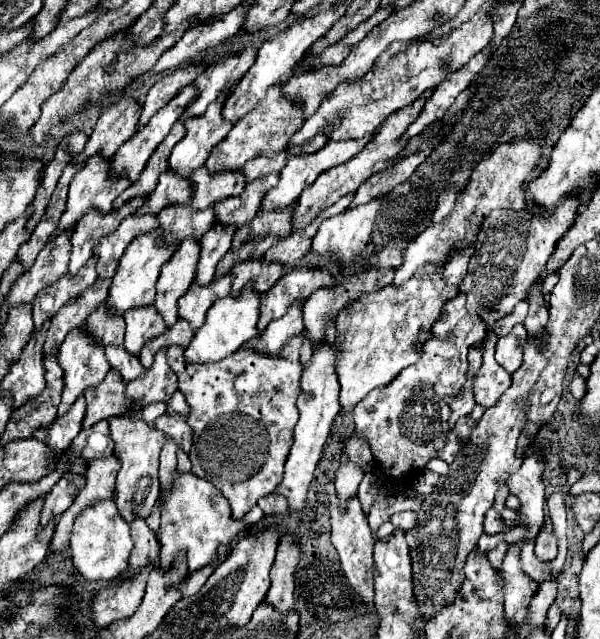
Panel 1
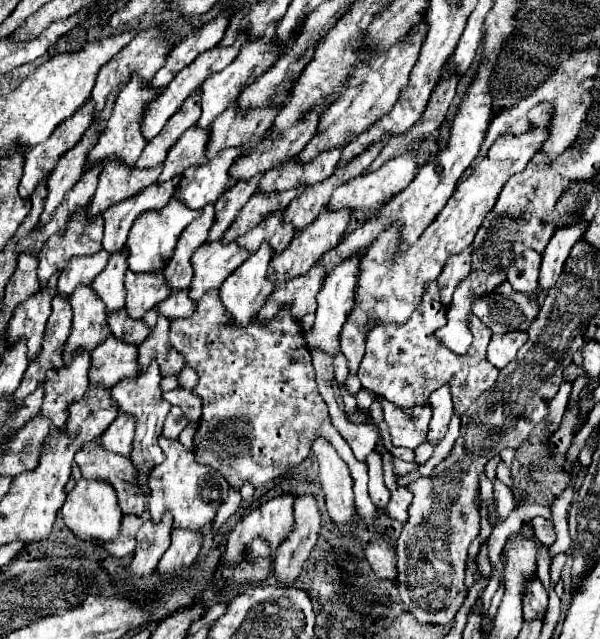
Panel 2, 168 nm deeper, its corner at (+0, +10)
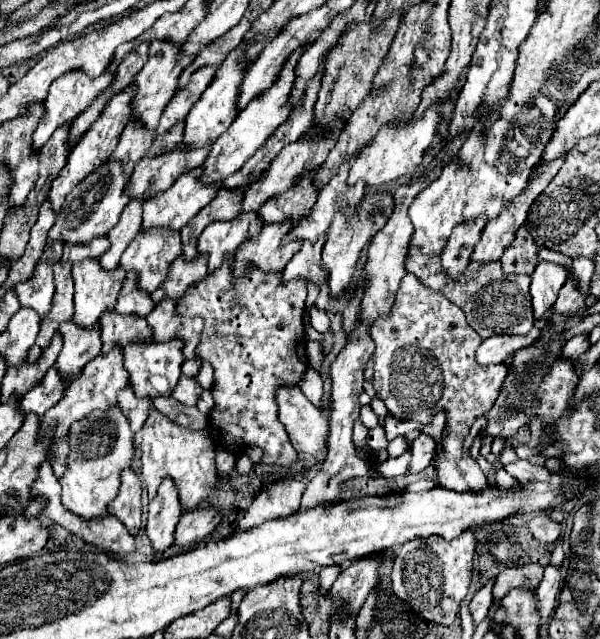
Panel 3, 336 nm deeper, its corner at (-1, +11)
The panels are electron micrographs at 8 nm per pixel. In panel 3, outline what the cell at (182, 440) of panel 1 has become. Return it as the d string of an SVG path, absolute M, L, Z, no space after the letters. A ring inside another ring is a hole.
M181 377L181 381L177 383L177 387L173 389L173 397L177 399L177 401L181 401L181 403L185 403L185 405L195 405L197 403L197 399L199 399L199 395L201 395L201 391L203 391L203 387L197 383L197 379L193 379L193 377Z

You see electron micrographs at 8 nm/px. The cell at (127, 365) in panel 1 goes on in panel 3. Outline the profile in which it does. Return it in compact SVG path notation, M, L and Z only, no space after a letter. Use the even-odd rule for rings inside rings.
M127 277L123 283L123 289L119 293L115 311L121 315L141 315L147 317L151 313L151 309L155 307L153 299L149 293L141 293L141 289L137 289L137 281L133 281L133 277Z

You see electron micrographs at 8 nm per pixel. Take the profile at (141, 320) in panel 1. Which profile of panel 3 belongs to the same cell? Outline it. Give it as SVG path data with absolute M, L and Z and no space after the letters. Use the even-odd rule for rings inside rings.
M141 229L139 235L131 241L129 249L125 249L121 257L121 267L125 271L135 271L139 277L141 289L153 293L167 277L167 269L175 257L181 255L181 237L179 233L169 233L169 229Z

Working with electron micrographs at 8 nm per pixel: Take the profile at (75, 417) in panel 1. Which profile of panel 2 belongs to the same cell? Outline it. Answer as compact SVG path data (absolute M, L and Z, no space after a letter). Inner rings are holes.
M80 352L60 372L48 372L40 414L50 418L54 428L64 428L68 422L68 406L84 398L88 390L88 368L88 354Z

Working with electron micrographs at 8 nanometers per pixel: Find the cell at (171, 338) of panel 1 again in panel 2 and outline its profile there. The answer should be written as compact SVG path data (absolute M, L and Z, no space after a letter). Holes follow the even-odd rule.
M182 290L182 292L170 294L158 306L158 316L166 316L168 320L174 320L174 318L190 318L194 310L196 310L196 302L192 302L188 298L188 290Z

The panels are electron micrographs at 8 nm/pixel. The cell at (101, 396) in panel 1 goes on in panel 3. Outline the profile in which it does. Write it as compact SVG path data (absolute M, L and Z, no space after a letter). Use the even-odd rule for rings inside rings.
M115 311L105 313L99 321L101 325L101 341L103 341L103 353L113 349L113 345L119 341L121 345L127 345L131 341L149 341L153 337L147 321L143 317L121 317Z

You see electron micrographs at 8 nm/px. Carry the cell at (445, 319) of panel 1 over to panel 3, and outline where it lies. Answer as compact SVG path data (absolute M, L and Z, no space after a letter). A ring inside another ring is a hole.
M477 217L477 221L471 221L469 225L453 227L453 233L449 235L449 241L441 253L441 261L453 279L457 279L469 265L473 245L479 241L485 223L485 217Z

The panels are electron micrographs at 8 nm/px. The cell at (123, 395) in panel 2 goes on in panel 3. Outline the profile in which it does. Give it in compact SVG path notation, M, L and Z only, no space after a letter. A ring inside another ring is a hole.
M173 339L173 341L147 341L147 345L125 345L123 357L125 357L125 369L129 371L129 381L137 393L137 397L159 397L159 395L169 395L171 389L177 385L181 377L181 365L185 361L183 357L183 341Z

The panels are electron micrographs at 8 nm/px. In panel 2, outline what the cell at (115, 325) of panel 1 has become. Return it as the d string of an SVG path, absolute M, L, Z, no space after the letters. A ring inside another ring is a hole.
M126 250L112 254L108 266L104 268L104 274L100 274L92 282L92 290L100 296L100 300L106 304L106 314L120 312L124 308L124 274L126 274Z

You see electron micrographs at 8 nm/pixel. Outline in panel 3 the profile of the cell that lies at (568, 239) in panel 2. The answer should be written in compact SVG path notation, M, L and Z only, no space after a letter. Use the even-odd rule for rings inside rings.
M539 261L539 265L535 267L535 273L531 277L533 277L533 281L531 281L533 313L535 313L535 319L541 319L543 313L547 313L553 307L553 303L559 295L559 289L565 285L567 271L561 265Z

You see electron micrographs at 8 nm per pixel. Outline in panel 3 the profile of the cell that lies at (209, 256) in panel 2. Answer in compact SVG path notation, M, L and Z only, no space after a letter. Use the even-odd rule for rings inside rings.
M241 213L233 221L215 221L199 237L199 253L209 257L209 271L223 263L225 253L235 253L243 241L255 237L263 227L259 213ZM251 229L251 233L249 233Z

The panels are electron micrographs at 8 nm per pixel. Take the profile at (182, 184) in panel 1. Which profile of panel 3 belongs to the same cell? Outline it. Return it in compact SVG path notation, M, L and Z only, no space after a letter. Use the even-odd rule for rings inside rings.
M245 33L241 45L233 53L229 53L229 57L221 63L213 83L207 87L199 103L185 117L187 125L185 125L183 143L187 147L203 147L203 145L213 143L237 117L237 89L241 87L241 77L245 75L245 69L237 69L237 57L241 57L241 49L245 49L245 41L249 41L249 33Z

